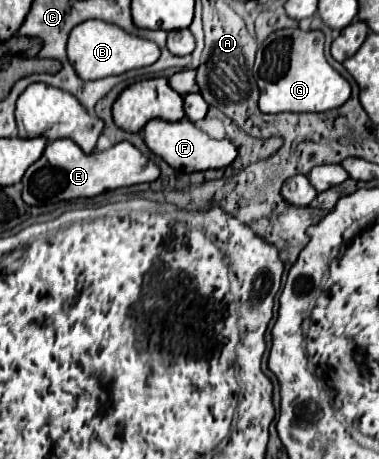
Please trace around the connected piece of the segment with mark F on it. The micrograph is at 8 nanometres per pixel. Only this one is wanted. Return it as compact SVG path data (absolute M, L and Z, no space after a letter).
M151 119L143 127L143 139L145 139L145 145L157 157L161 157L173 169L185 171L185 173L207 171L207 169L223 169L223 167L231 165L233 159L237 157L237 149L229 139L221 139L221 141L211 139L199 127L195 127L195 123L191 123L187 119L181 119L181 121L175 121L175 123L163 121L163 119Z

